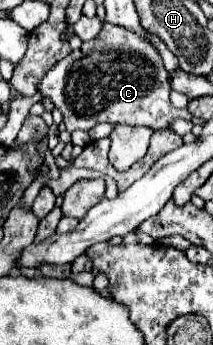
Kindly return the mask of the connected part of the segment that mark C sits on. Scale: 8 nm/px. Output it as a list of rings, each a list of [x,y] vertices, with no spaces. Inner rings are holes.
[[[103,24],[101,34],[95,40],[83,42],[79,50],[73,50],[67,58],[57,62],[57,66],[53,66],[43,76],[37,90],[41,96],[51,96],[51,100],[55,100],[55,108],[61,110],[67,132],[73,132],[77,128],[91,130],[97,122],[111,122],[111,124],[121,122],[129,126],[149,126],[153,130],[159,130],[159,128],[167,128],[175,118],[191,120],[187,108],[175,108],[169,102],[171,88],[159,52],[145,38],[113,24]]]

